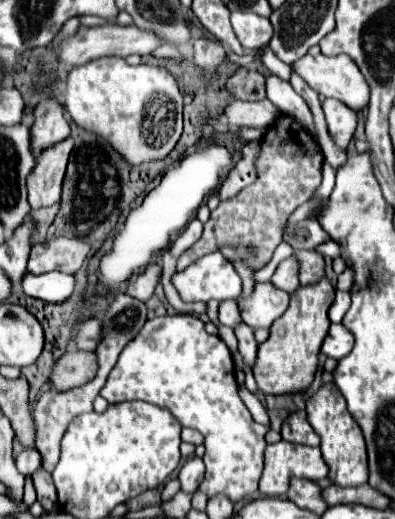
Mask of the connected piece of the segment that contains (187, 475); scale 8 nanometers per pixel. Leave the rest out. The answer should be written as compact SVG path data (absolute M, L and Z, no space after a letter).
M198 456L188 458L188 462L182 466L180 476L178 476L180 490L188 492L188 494L194 494L198 490L200 482L202 482L202 478L204 478L204 462L202 462L202 458L198 458Z

